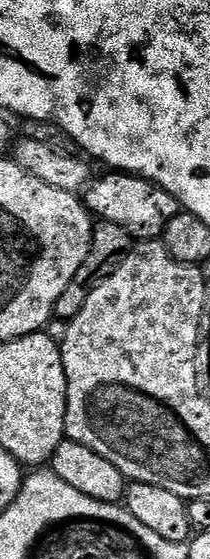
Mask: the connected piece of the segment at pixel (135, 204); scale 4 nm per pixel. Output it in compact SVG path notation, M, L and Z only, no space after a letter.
M119 172L106 175L108 176L98 180L96 178L85 189L84 203L91 215L100 216L98 218L105 223L119 225L137 241L152 242L161 239L165 235L168 222L182 210L175 196L139 176Z

